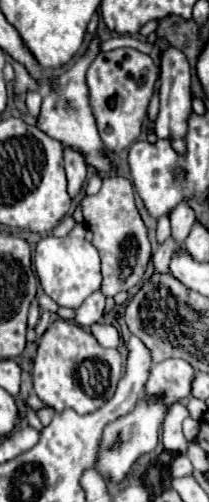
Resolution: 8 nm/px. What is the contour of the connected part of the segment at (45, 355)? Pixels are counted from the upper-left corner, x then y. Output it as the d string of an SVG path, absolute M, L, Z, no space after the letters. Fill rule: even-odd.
M59 318L51 322L41 336L33 366L33 388L53 410L61 412L63 408L73 408L77 414L89 414L113 396L121 376L123 360L117 348L103 348L95 336L79 324Z

